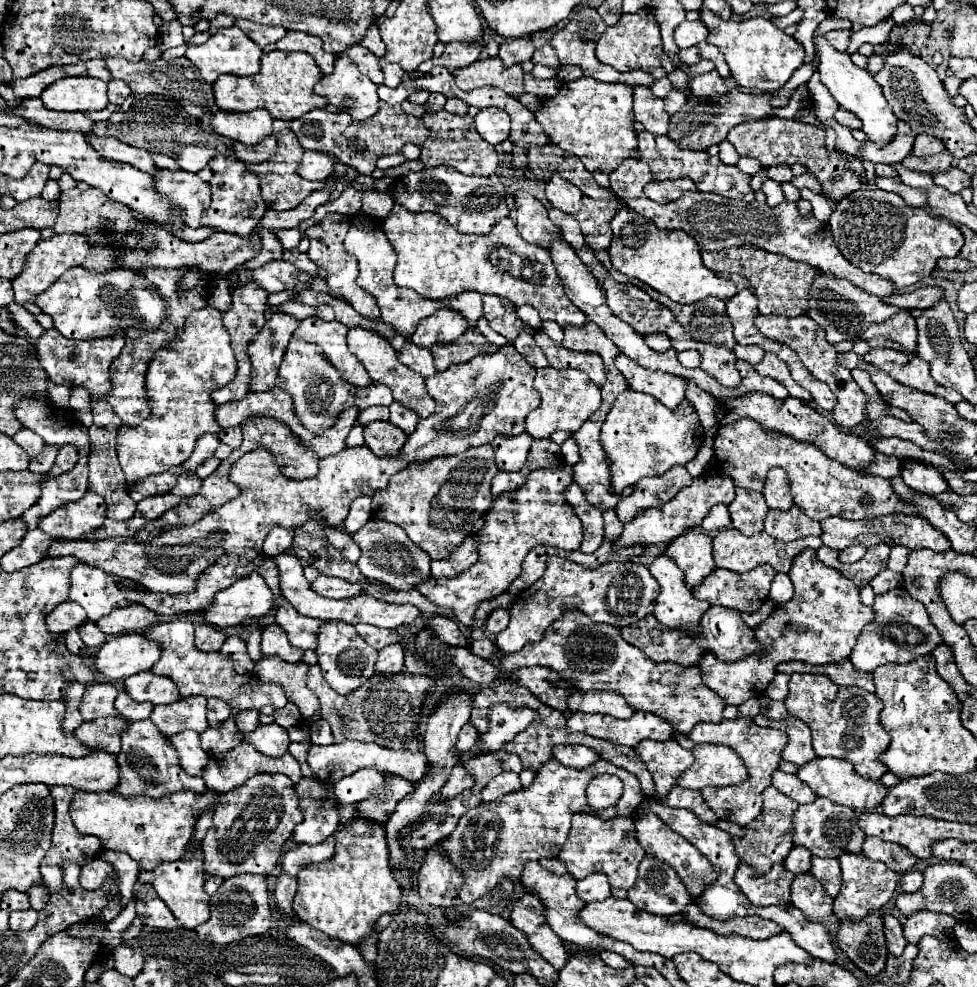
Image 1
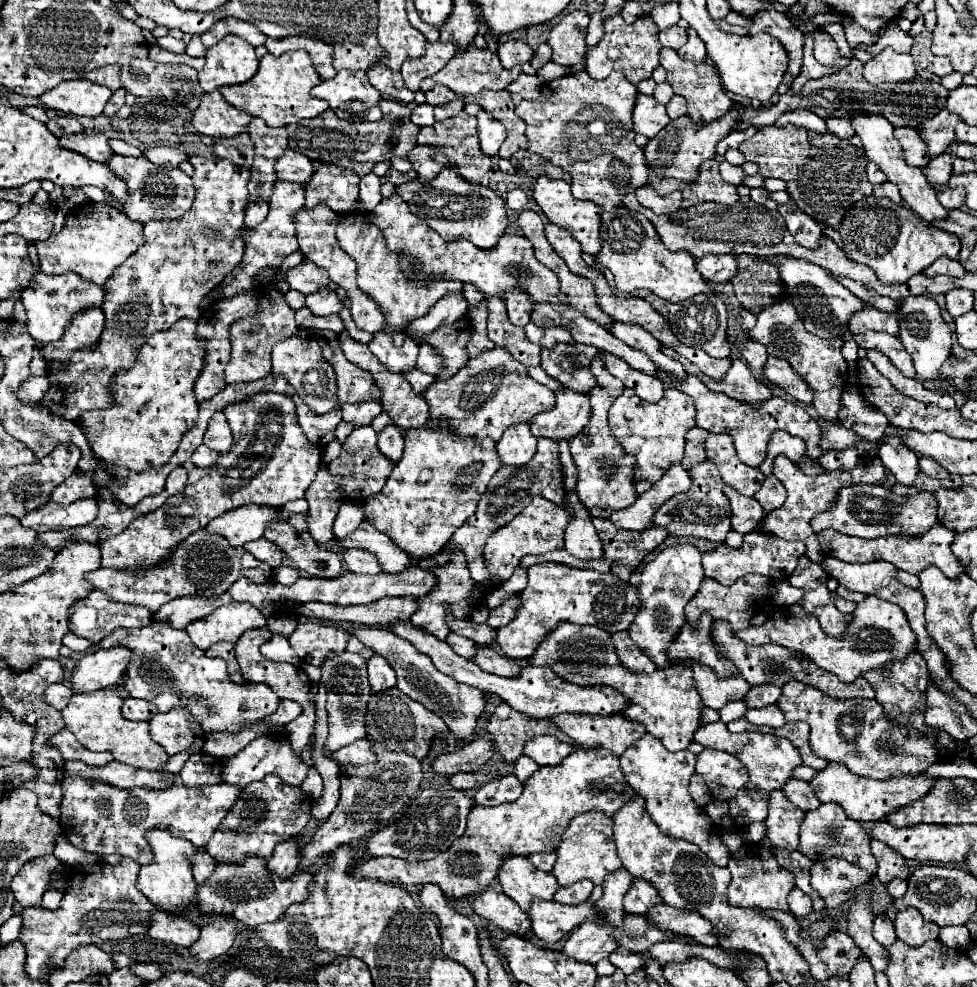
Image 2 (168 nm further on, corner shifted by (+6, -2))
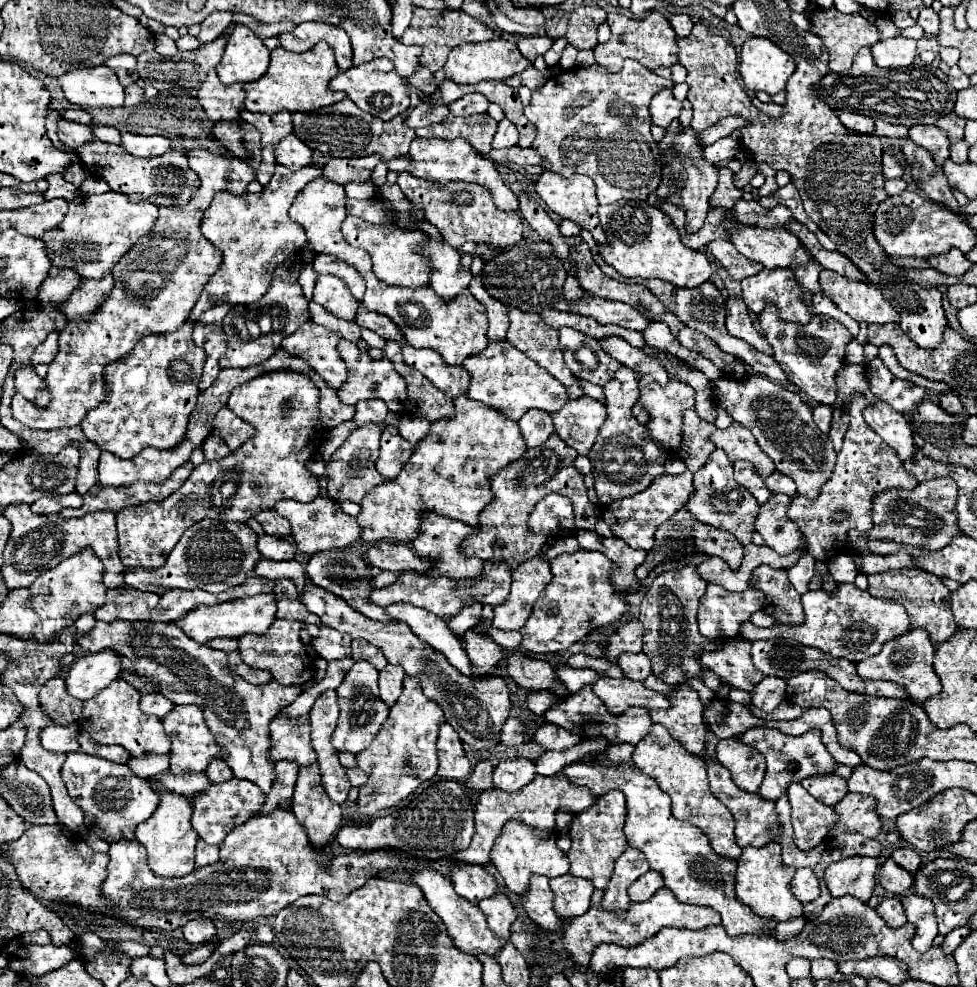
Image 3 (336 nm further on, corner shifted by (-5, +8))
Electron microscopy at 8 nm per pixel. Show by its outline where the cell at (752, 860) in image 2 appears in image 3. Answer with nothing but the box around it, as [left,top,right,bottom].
[736,843,804,921]

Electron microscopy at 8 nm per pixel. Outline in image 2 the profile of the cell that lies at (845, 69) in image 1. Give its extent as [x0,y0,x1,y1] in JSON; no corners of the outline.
[851,115,947,223]

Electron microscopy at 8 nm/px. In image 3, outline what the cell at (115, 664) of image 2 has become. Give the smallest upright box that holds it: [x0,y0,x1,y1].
[66,649,122,699]

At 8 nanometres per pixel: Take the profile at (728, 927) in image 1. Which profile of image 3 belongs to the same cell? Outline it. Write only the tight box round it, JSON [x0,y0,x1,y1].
[562,889,720,971]

